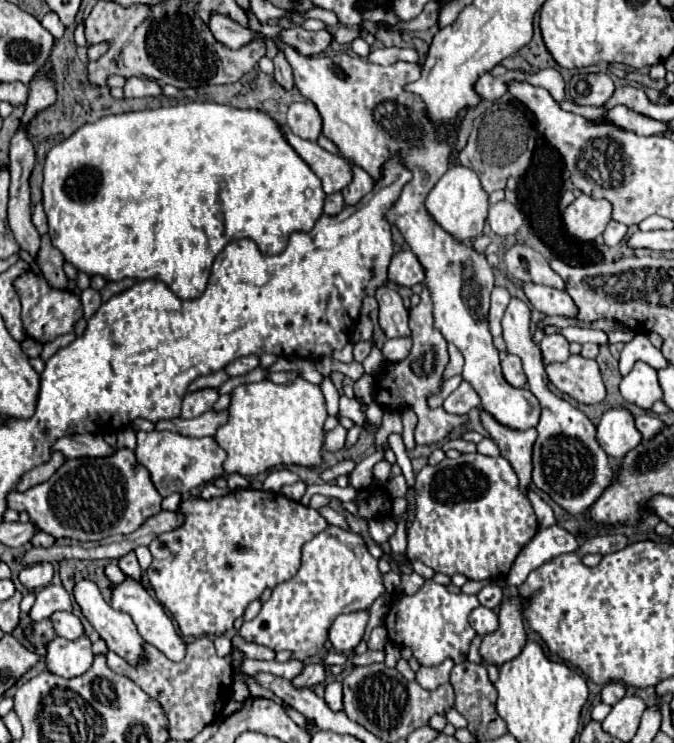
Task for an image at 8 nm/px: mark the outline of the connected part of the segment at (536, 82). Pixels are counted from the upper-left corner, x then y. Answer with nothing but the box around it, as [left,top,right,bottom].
[527,70,565,102]

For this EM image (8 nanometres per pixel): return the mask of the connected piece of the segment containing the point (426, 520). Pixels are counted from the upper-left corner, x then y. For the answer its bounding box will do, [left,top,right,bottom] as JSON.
[407,452,537,580]

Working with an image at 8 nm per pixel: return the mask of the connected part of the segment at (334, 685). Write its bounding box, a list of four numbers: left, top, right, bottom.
[325,682,343,712]

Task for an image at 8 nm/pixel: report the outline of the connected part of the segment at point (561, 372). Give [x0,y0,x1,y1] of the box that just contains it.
[547,354,607,404]

